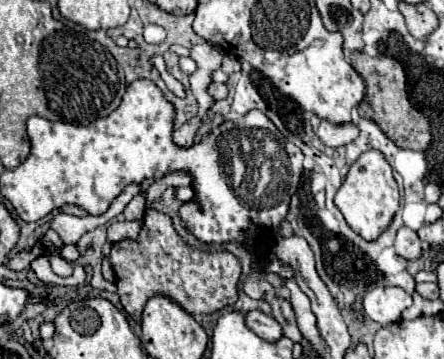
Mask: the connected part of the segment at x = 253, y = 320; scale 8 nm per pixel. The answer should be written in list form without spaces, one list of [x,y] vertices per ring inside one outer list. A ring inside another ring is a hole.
[[[251,310],[251,312],[247,312],[245,320],[247,320],[247,326],[267,342],[279,342],[279,338],[283,338],[283,330],[275,322],[273,316],[267,316],[259,310]]]

